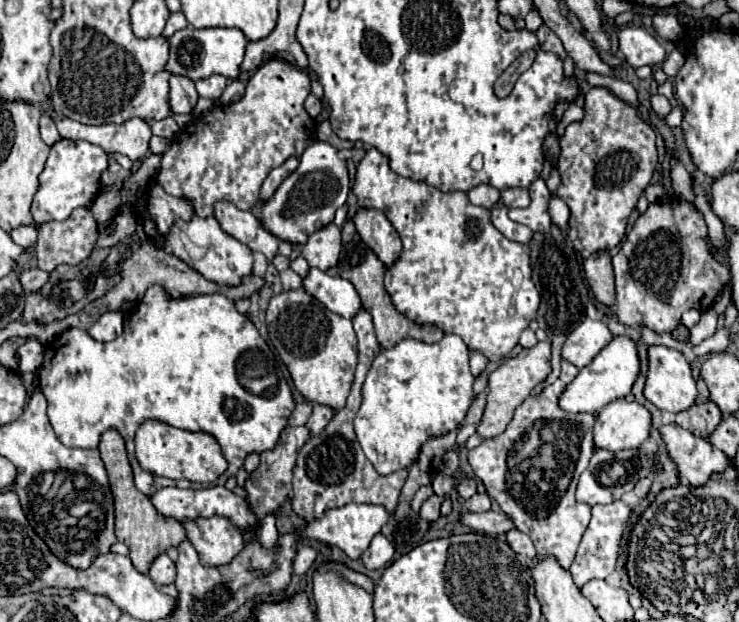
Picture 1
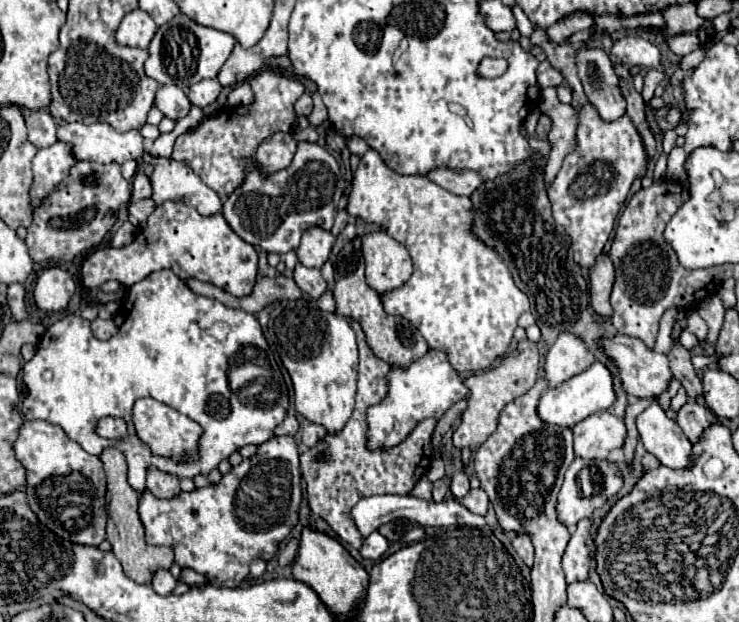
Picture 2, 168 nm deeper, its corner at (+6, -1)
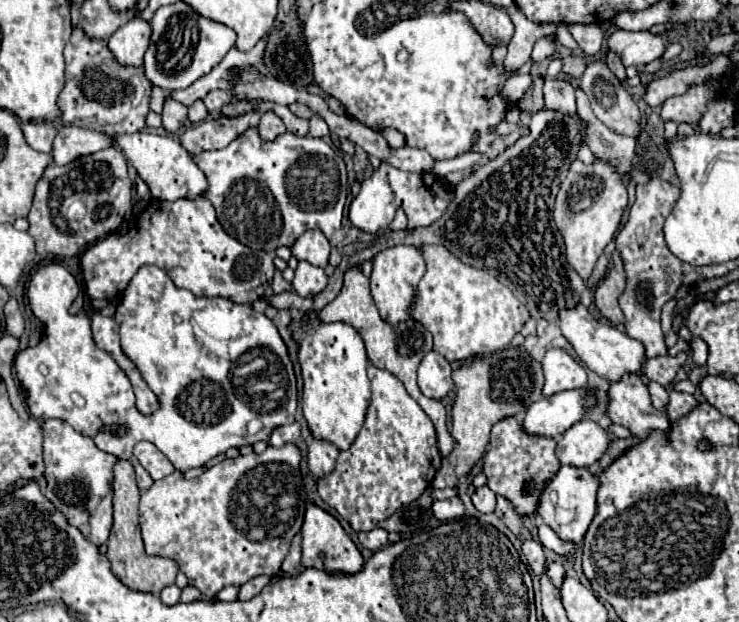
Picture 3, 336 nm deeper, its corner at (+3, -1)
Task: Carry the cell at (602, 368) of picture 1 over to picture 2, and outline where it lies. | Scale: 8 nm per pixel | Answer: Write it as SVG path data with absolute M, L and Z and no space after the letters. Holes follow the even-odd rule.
M595 361L583 373L567 379L559 387L547 389L547 393L543 393L543 397L541 397L539 405L537 405L537 413L539 413L539 417L545 423L573 427L575 423L583 421L585 417L589 417L589 415L593 415L597 411L609 409L615 403L615 399L617 397L615 397L615 389L613 389L613 375L611 375L611 371L601 361Z

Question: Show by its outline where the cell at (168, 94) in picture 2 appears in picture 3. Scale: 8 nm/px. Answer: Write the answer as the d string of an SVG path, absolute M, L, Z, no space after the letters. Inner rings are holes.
M166 99L164 111L162 111L162 127L164 127L168 133L174 133L174 131L178 131L180 127L184 127L186 119L188 119L188 107L186 107L186 105L180 105L178 101Z

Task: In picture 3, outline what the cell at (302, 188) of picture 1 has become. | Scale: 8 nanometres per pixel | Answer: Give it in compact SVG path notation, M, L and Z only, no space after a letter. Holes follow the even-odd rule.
M250 127L228 147L202 151L198 155L192 155L192 159L208 179L204 197L214 205L222 229L250 249L276 251L282 245L292 247L294 241L308 229L320 229L328 239L332 239L332 235L340 229L348 181L342 159L338 159L336 151L322 139L282 133L274 141L262 141L258 129Z

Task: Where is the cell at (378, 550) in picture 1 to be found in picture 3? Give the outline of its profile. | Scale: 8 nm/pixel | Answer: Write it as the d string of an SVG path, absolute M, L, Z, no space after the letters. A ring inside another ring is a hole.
M380 527L370 529L370 531L360 531L358 533L358 541L370 551L378 551L378 549L388 545L388 531L384 531Z

